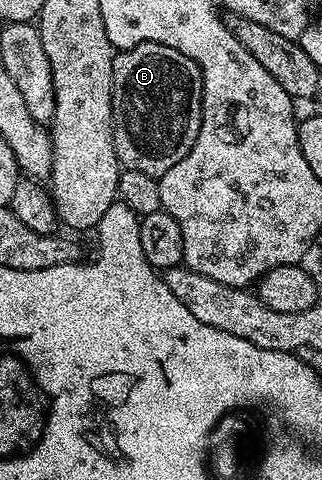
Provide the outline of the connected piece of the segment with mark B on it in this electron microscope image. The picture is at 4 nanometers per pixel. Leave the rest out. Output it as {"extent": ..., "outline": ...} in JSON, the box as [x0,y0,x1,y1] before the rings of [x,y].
{"extent":[113,43,201,177],"outline":[[[140,43],[113,57],[113,140],[117,162],[126,171],[139,169],[160,177],[171,169],[195,145],[201,124],[201,70],[191,57],[171,49],[166,43]]]}

